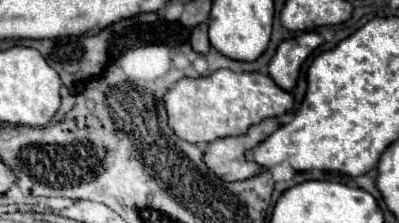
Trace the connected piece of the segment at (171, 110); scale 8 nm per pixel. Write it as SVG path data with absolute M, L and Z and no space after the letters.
M218 69L208 77L180 79L166 91L164 105L168 111L168 125L176 137L194 145L206 145L220 137L244 133L248 125L260 123L262 119L286 113L292 109L294 99L264 73L234 73L230 69Z

